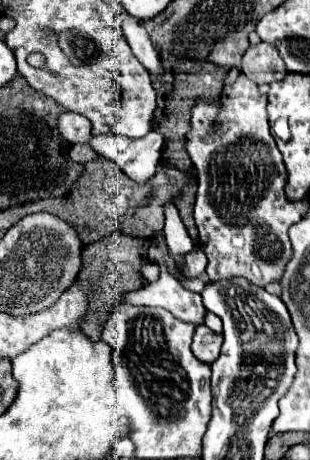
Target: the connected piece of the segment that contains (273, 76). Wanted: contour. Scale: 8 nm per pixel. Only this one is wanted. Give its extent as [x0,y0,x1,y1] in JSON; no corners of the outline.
[241,43,285,85]

